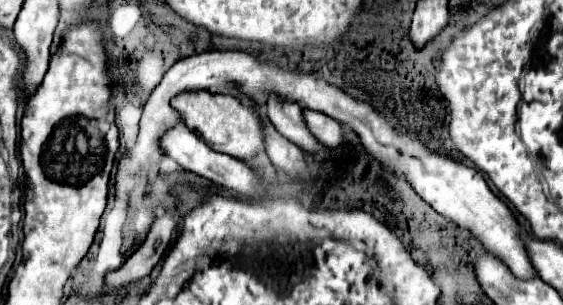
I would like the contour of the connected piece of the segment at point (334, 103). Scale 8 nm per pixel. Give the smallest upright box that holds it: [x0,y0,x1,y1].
[116,51,534,277]

